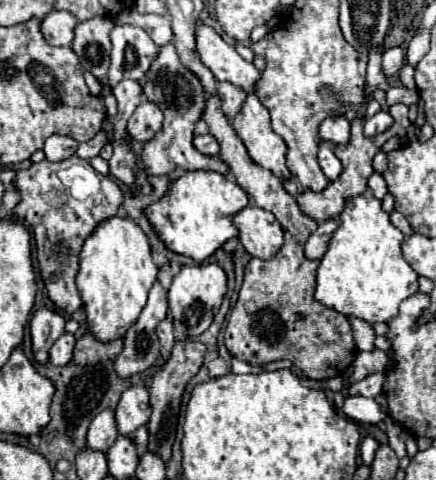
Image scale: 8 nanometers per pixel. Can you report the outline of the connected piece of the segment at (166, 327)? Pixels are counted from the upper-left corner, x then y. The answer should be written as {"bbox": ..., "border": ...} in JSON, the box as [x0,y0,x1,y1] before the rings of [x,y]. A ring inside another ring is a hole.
{"bbox":[157,318,175,352],"border":[[[165,318],[159,328],[157,328],[157,336],[159,336],[159,342],[161,342],[161,348],[171,352],[173,344],[175,344],[175,338],[173,338],[173,324],[169,318]]]}

